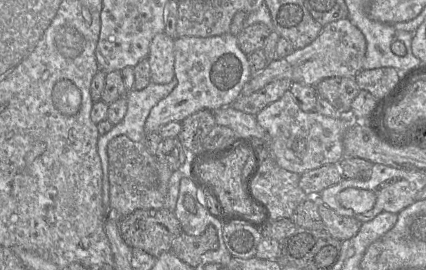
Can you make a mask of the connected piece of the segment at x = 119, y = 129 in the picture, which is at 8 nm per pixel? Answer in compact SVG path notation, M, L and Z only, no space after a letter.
M174 78L167 84L150 82L142 90L127 91L127 111L124 118L118 124L113 125L108 133L99 136L97 152L102 168L102 204L104 210L110 206L107 152L109 142L119 135L125 135L134 142L141 142L145 135L145 122L151 109L167 97L176 85L177 79Z

